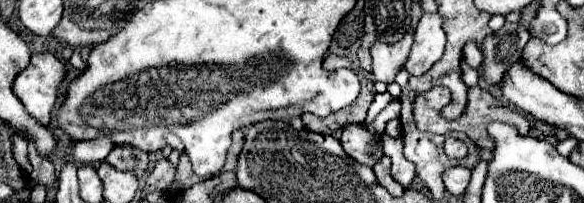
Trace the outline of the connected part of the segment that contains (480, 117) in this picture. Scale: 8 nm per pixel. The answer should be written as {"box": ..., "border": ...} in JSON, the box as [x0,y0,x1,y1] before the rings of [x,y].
{"box":[457,86,529,148],"border":[[[479,86],[469,88],[465,112],[457,118],[457,122],[463,124],[465,128],[461,132],[465,132],[471,140],[477,138],[479,148],[493,148],[493,142],[485,130],[485,126],[493,120],[517,126],[521,136],[527,136],[529,132],[529,120],[523,114],[519,114],[517,110],[509,106],[503,106],[503,102],[499,102],[497,98],[493,98],[489,92],[481,90]]]}

